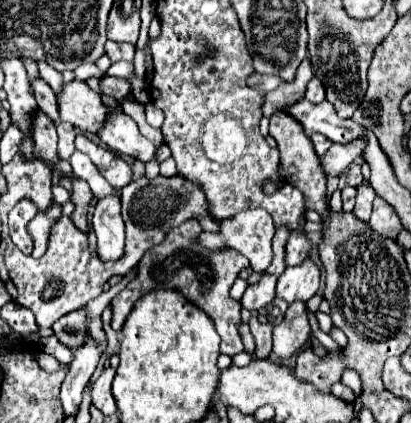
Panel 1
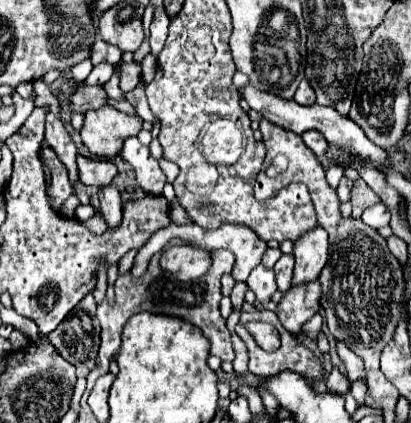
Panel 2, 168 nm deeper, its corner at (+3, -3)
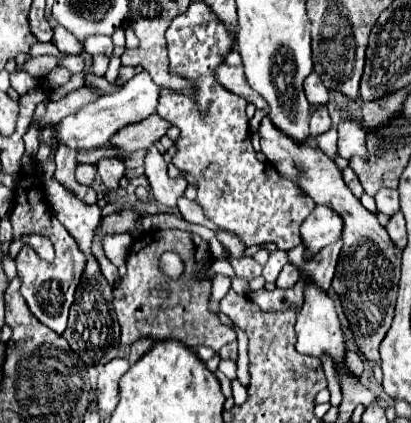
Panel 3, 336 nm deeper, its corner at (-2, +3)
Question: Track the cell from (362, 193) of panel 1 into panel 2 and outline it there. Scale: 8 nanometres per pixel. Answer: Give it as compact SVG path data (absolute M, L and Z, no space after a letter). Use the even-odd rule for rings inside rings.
M355 181L355 185L353 185L353 193L351 193L351 205L353 205L353 213L351 213L351 217L361 217L361 213L367 209L367 207L371 207L373 203L377 203L379 199L377 199L377 193L365 183L365 181Z

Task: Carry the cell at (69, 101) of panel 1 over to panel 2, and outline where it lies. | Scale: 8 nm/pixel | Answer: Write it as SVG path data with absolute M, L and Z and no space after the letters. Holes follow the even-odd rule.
M109 105L85 113L81 139L87 149L101 157L115 157L127 137L141 131L141 119L125 115Z

